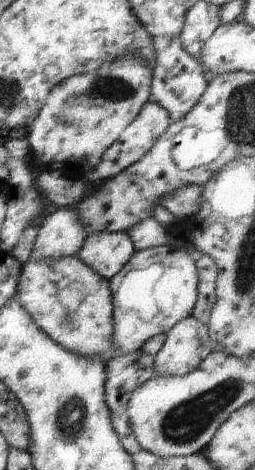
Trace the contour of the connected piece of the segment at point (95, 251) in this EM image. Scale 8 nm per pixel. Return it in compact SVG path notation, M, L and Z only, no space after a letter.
M99 232L85 238L76 256L102 278L110 280L136 251L128 234Z

